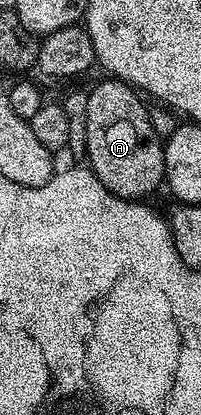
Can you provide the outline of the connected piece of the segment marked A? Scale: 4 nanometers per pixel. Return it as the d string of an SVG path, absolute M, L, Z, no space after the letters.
M106 77L103 83L96 84L94 88L90 87L88 92L85 158L88 160L90 170L118 198L131 201L145 200L150 197L146 195L152 194L158 186L160 188L163 186L166 170L164 169L164 153L162 152L164 143L152 129L147 104L142 104L143 96L129 83L124 83L117 77Z

